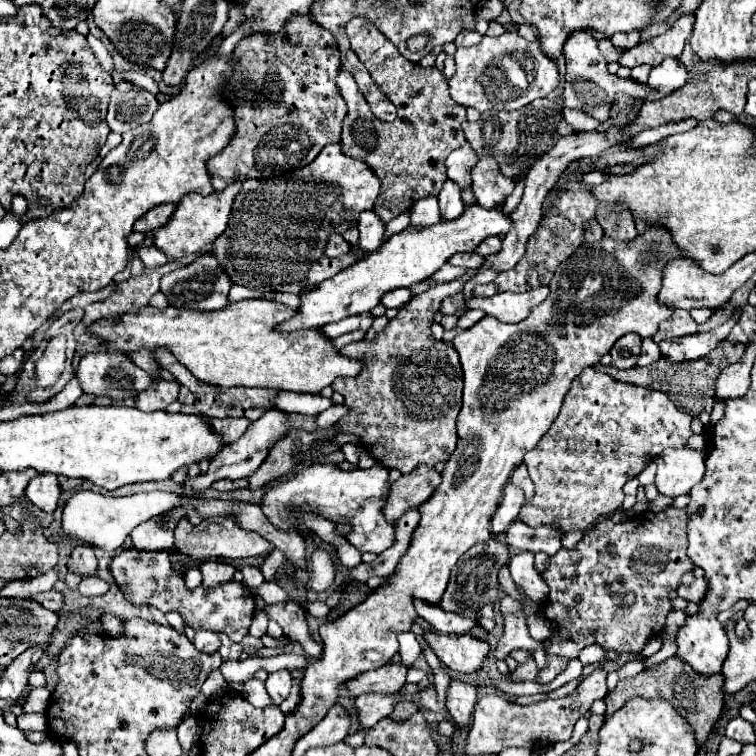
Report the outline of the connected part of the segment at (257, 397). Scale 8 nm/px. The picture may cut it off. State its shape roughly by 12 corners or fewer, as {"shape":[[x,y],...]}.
{"shape":[[152,351],[196,395],[206,417],[256,421],[280,391],[214,387],[194,379],[170,351]]}

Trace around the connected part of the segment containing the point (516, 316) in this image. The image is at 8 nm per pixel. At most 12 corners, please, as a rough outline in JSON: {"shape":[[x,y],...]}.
{"shape":[[548,287],[470,297],[502,323],[518,323],[546,299]]}

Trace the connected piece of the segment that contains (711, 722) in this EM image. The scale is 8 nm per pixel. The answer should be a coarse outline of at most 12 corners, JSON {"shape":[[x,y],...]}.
{"shape":[[680,659],[618,681],[604,699],[666,699],[708,741],[724,709],[724,675],[704,677]]}

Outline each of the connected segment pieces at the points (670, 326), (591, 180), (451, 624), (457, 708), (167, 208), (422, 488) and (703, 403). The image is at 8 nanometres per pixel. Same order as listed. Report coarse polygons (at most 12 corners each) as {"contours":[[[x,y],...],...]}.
{"contours":[[[676,309],[674,315],[660,323],[652,337],[664,339],[698,333],[698,323],[688,311]],[[598,169],[582,175],[582,181],[586,187],[602,183],[606,171]],[[414,599],[414,607],[440,633],[466,633],[476,621]],[[464,681],[448,687],[448,709],[468,731],[478,689]],[[164,203],[150,209],[134,223],[142,233],[166,225],[176,205]],[[420,465],[390,485],[384,515],[394,523],[424,503],[440,473]],[[722,341],[694,363],[620,371],[610,377],[664,391],[680,411],[696,417],[714,407],[714,381],[738,361],[744,345]]]}

